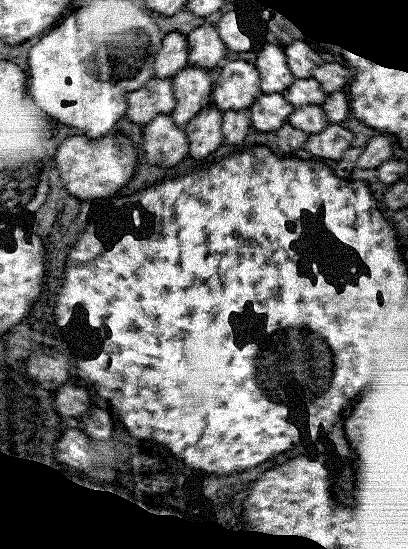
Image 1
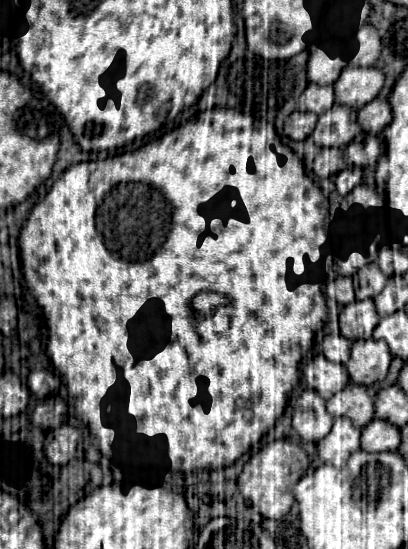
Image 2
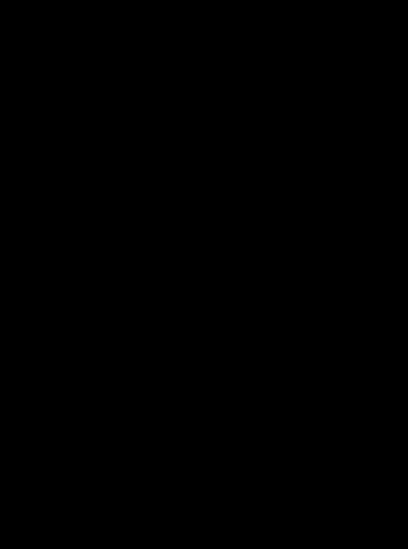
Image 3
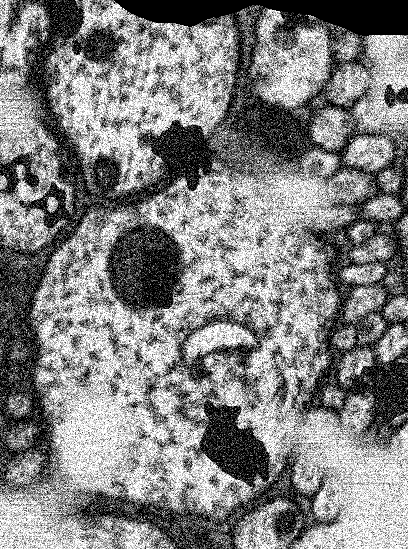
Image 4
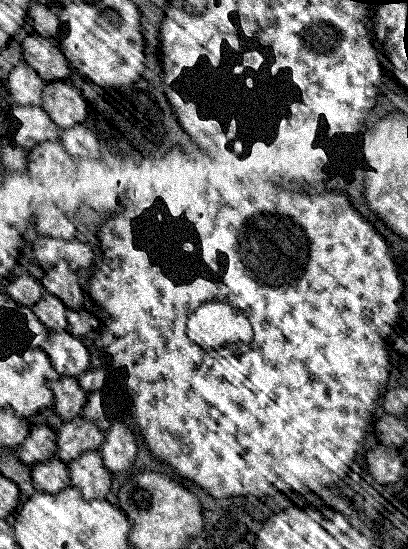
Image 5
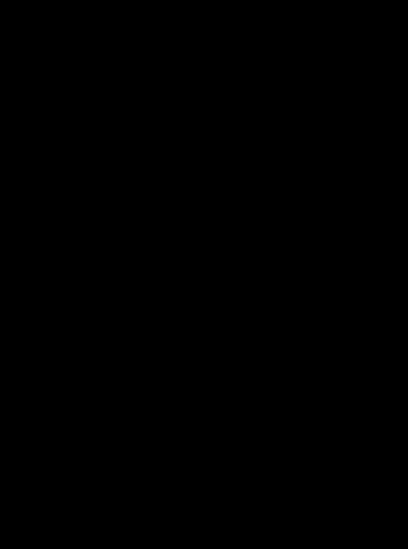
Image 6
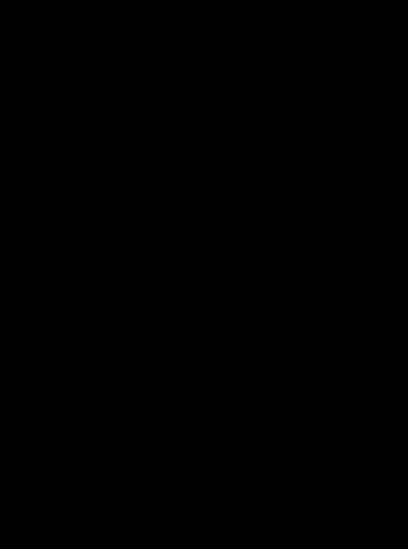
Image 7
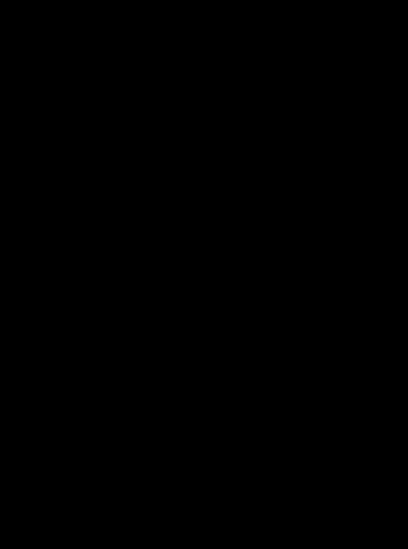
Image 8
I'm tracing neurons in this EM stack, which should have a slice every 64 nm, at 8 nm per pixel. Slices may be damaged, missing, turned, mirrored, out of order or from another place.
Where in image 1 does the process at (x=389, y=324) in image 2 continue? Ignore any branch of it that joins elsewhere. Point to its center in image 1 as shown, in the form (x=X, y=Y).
(x=272, y=65)

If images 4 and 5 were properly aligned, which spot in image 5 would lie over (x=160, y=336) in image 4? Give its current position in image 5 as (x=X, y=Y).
(x=262, y=312)

